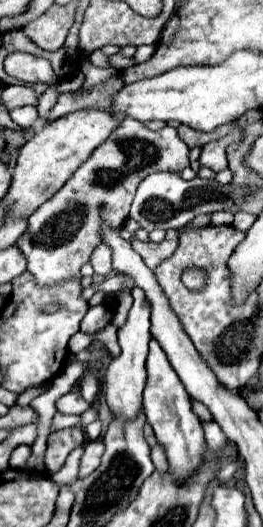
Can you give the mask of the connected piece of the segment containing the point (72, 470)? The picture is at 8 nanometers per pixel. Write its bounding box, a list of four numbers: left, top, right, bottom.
[49,446,83,486]

